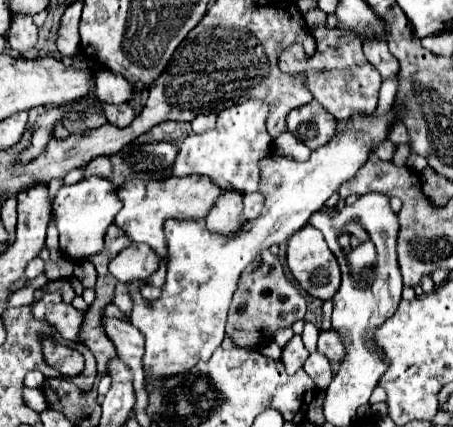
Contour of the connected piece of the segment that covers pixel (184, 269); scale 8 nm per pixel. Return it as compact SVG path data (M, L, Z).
M389 110L383 118L371 122L369 116L355 116L351 130L337 136L329 144L317 148L307 162L297 162L285 156L267 156L259 162L261 182L259 192L265 196L263 210L257 218L247 220L233 234L209 232L205 220L167 220L167 280L157 300L141 296L141 280L127 282L133 300L131 322L145 336L143 372L145 378L159 374L161 378L177 372L187 374L199 362L209 362L213 352L225 338L227 310L237 290L241 272L263 252L275 244L289 240L309 216L327 202L327 198L349 180L361 164L365 164L373 146L385 140L389 124L399 120L397 110Z

